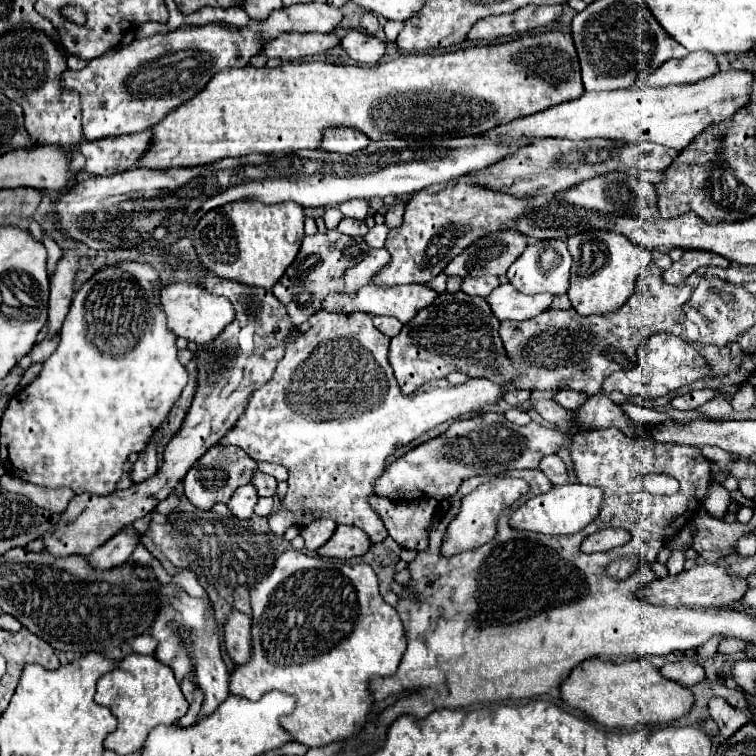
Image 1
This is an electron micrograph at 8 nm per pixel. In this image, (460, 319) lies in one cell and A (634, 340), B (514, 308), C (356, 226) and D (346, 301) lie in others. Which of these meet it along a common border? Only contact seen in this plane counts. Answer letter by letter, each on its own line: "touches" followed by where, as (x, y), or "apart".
A: touches (506, 354)
B: touches (492, 310)
C: apart
D: touches (421, 309)

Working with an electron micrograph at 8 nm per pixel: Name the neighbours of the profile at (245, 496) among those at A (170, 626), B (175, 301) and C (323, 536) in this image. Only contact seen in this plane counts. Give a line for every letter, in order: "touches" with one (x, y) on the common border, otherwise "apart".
A: apart
B: apart
C: apart

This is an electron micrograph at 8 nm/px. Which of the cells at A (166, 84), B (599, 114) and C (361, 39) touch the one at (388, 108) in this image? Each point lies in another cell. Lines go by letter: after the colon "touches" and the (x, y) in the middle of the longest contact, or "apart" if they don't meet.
A: touches (196, 93)
B: touches (535, 113)
C: touches (366, 64)

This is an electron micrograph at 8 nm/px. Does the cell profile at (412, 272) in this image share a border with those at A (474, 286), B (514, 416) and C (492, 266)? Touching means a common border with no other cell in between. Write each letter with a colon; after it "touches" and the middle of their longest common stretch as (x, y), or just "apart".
A: apart
B: apart
C: touches (473, 243)

